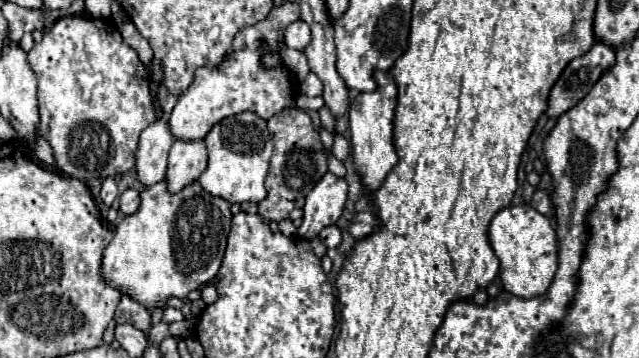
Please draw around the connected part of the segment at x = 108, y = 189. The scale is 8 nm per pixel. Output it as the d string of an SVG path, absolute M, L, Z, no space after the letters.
M107 177L107 179L103 181L103 185L101 185L101 199L103 199L103 203L105 203L107 207L111 207L111 203L115 201L117 195L119 195L119 191L117 191L115 179L113 179L113 177Z

